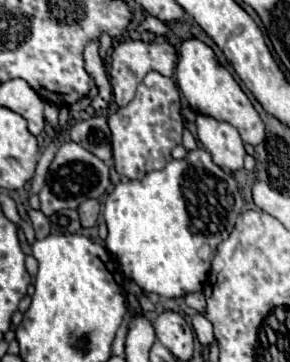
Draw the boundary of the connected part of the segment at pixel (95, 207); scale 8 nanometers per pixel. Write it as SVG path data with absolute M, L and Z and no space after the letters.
M85 200L85 204L81 204L81 208L77 212L81 216L81 226L93 228L97 224L97 218L99 218L99 202L97 200Z

